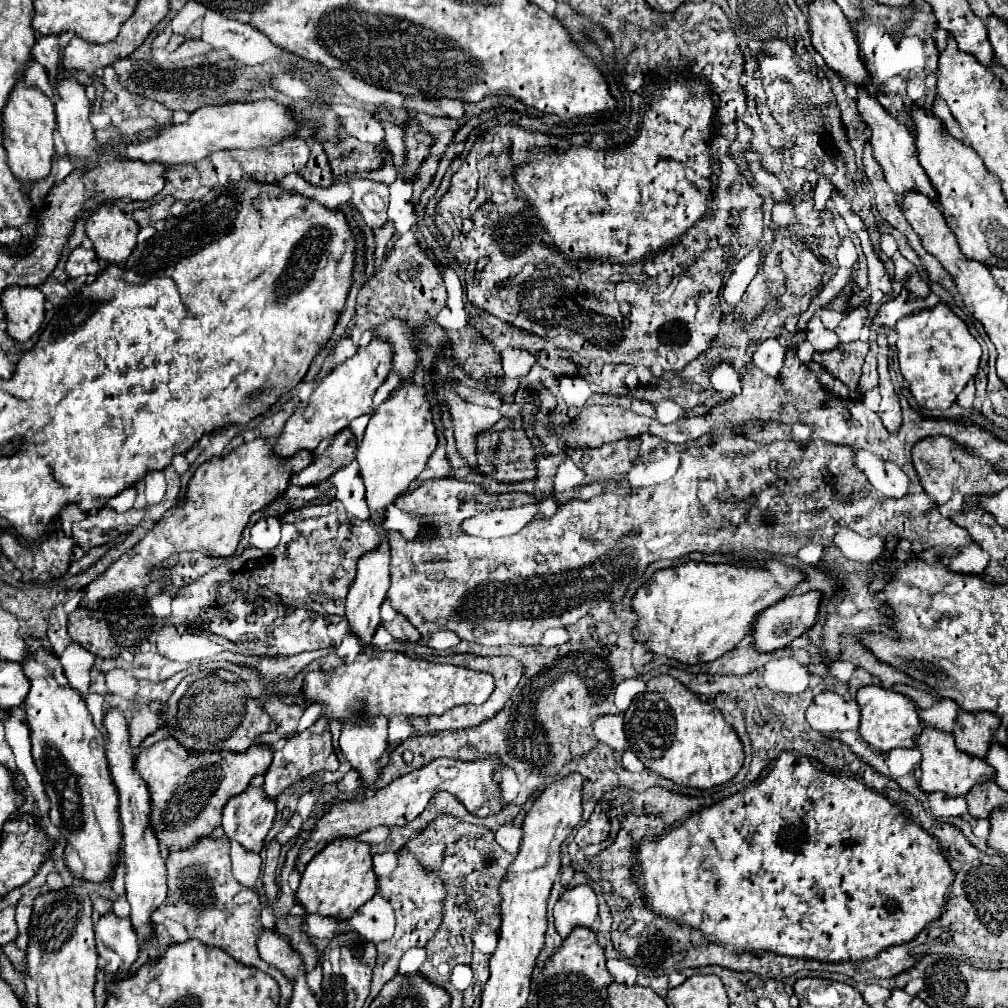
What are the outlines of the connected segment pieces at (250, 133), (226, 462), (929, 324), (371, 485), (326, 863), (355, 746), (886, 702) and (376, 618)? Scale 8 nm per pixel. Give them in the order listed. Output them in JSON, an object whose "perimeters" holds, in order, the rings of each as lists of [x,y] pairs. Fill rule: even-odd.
{"perimeters":[[[[262,99],[254,103],[226,103],[226,105],[206,105],[190,113],[186,123],[170,123],[156,131],[156,137],[128,143],[126,157],[140,159],[146,163],[190,163],[200,161],[216,151],[226,149],[256,149],[272,147],[296,131],[296,123],[286,115],[286,107],[274,103],[272,99]]],[[[254,439],[236,447],[226,457],[212,457],[204,461],[192,475],[184,499],[176,507],[168,509],[164,517],[146,531],[144,538],[130,553],[116,559],[102,575],[82,587],[80,607],[98,609],[106,595],[118,591],[132,591],[136,587],[148,587],[152,581],[152,569],[172,555],[186,551],[206,551],[210,557],[230,557],[242,539],[242,531],[250,521],[250,515],[270,505],[280,491],[288,487],[290,475],[308,467],[312,461],[310,451],[300,451],[292,457],[278,457],[272,453],[272,443],[266,439]]],[[[938,303],[932,309],[902,317],[896,323],[896,333],[900,371],[910,383],[910,393],[916,403],[926,409],[948,409],[966,383],[978,373],[982,357],[982,347],[968,331],[968,325],[946,303]]],[[[412,381],[396,389],[380,407],[366,427],[362,445],[358,447],[356,461],[360,465],[360,477],[366,485],[366,501],[370,507],[372,523],[380,529],[384,525],[386,509],[400,497],[410,481],[414,481],[426,467],[428,457],[436,447],[436,429],[430,415],[430,403],[424,397],[424,389]]],[[[336,839],[306,865],[306,869],[302,873],[302,879],[300,879],[300,885],[298,885],[298,891],[296,891],[296,899],[298,899],[298,903],[302,903],[302,907],[306,909],[308,915],[316,913],[316,915],[322,915],[322,917],[334,917],[338,921],[346,921],[366,901],[372,899],[372,895],[376,893],[376,885],[378,885],[378,881],[374,879],[374,873],[372,873],[370,845],[362,843],[358,839]]],[[[374,717],[362,725],[346,723],[340,735],[340,749],[350,761],[352,769],[360,775],[360,785],[364,789],[372,787],[382,773],[378,761],[386,751],[388,739],[388,719]]],[[[868,685],[858,691],[856,701],[862,711],[860,735],[868,745],[872,745],[884,753],[892,751],[896,747],[906,747],[906,749],[916,747],[916,737],[922,733],[924,725],[922,725],[922,719],[918,717],[918,709],[906,695],[896,693],[892,689],[884,689],[880,685]]],[[[382,539],[376,549],[364,553],[358,559],[356,577],[346,597],[346,619],[350,623],[350,631],[354,631],[366,645],[370,645],[372,635],[380,623],[380,605],[386,597],[388,587],[390,587],[390,545],[388,539]]]]}

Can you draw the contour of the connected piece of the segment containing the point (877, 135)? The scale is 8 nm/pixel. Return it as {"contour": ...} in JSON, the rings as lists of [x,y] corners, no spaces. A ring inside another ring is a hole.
{"contour":[[[858,87],[858,99],[856,99],[856,107],[862,115],[862,119],[866,121],[866,125],[870,127],[872,135],[870,135],[870,145],[872,145],[872,153],[874,159],[878,161],[878,165],[884,171],[884,177],[888,181],[888,185],[892,187],[892,191],[896,193],[896,197],[900,199],[906,191],[920,191],[924,195],[928,195],[930,199],[936,199],[936,191],[932,187],[932,183],[928,181],[928,177],[924,175],[924,169],[918,163],[916,157],[916,147],[914,147],[914,137],[910,135],[908,127],[902,125],[900,121],[896,121],[896,117],[892,117],[892,113],[888,113],[886,109],[882,109],[882,105],[866,91],[866,87]]]}

